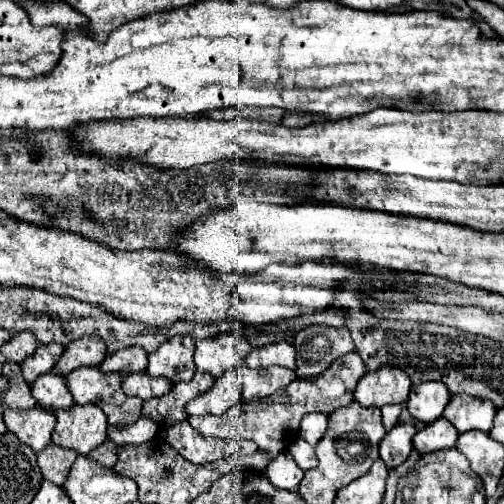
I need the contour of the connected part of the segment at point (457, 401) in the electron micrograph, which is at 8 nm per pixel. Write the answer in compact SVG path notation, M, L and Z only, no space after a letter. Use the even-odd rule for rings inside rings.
M466 394L452 396L450 404L444 410L444 418L450 420L460 434L468 430L488 432L494 414L496 414L496 406L490 400L482 400Z

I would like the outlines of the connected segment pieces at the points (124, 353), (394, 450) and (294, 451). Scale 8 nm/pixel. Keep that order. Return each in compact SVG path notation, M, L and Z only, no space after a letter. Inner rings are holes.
M130 346L124 350L118 350L110 354L100 370L102 372L120 372L120 374L132 374L132 372L144 372L148 366L148 354L140 346Z
M396 424L392 430L386 432L384 440L380 442L380 458L386 462L386 466L392 470L400 466L408 454L412 452L412 436L416 434L414 424Z
M298 438L298 440L294 440L290 446L288 446L288 450L286 452L290 452L292 454L292 458L294 458L294 462L302 468L302 470L310 470L310 468L314 468L316 466L316 452L314 452L314 446L310 446L308 442L304 442L302 438Z

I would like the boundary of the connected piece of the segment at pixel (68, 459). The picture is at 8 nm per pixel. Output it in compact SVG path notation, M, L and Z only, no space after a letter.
M56 444L46 446L36 456L38 456L38 466L40 466L40 472L42 472L44 480L48 480L56 486L62 486L66 482L68 472L70 472L70 468L76 460L74 450L64 450Z

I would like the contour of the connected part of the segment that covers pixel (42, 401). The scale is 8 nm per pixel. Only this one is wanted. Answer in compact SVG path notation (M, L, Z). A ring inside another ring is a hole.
M54 372L42 374L34 382L32 396L34 396L34 400L40 408L46 408L46 410L52 410L52 412L74 406L72 394L66 388L66 380L58 374L54 374Z

